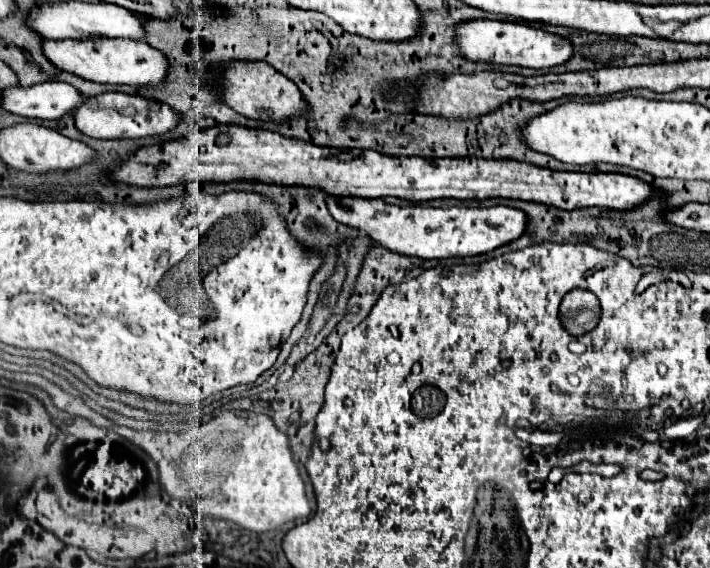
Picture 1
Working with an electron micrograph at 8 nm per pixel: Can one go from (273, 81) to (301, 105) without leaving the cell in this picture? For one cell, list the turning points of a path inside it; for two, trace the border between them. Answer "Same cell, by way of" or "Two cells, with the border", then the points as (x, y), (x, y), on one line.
Same cell, by way of (286, 86)

